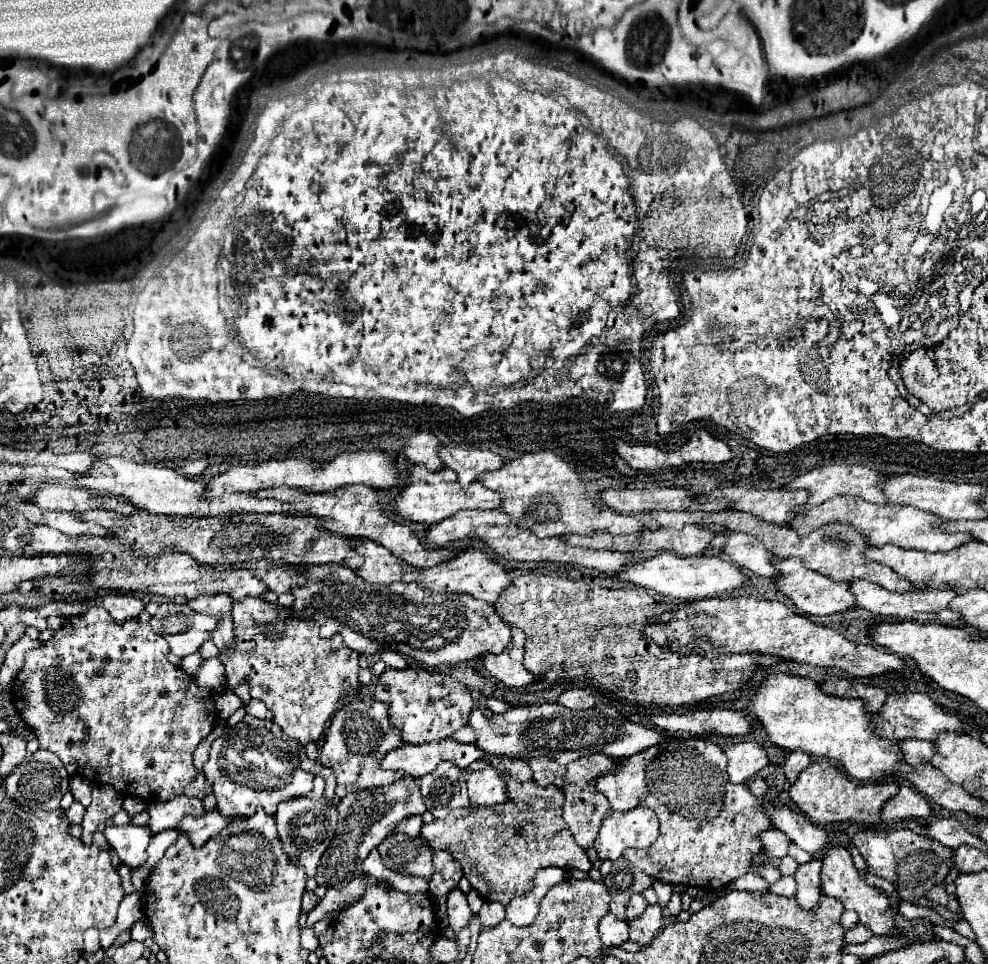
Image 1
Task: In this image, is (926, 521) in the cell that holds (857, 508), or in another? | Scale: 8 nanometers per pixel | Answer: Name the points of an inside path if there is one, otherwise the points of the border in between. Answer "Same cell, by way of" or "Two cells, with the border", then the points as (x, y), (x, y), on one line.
Same cell, by way of (857, 512), (883, 529)

